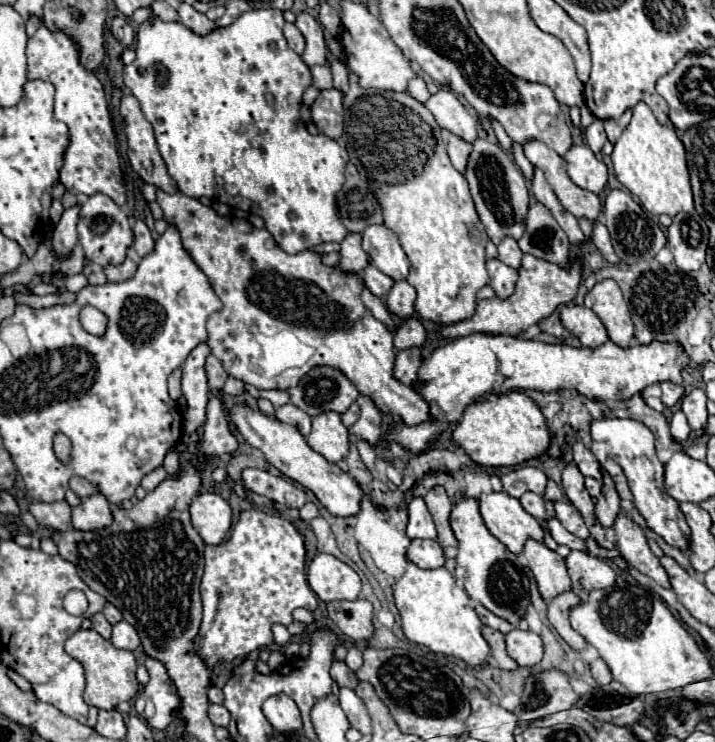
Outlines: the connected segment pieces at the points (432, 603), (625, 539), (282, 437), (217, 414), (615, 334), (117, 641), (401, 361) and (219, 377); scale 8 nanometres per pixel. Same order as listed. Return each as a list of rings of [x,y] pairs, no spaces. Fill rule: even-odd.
[[[409,562],[407,572],[397,580],[393,590],[403,634],[411,642],[427,646],[437,654],[455,656],[457,660],[463,660],[475,670],[487,666],[491,650],[481,634],[481,620],[477,618],[467,592],[457,586],[455,578],[447,570],[423,570]]]
[[[619,516],[615,520],[615,534],[617,534],[617,548],[619,548],[621,556],[633,568],[637,568],[641,574],[653,578],[663,588],[671,588],[667,572],[659,564],[659,558],[649,550],[647,538],[639,524],[635,524],[631,518]]]
[[[233,406],[229,416],[235,422],[235,426],[239,428],[239,432],[245,436],[245,440],[253,448],[259,448],[265,454],[269,464],[279,468],[281,474],[285,474],[287,478],[293,478],[295,482],[299,482],[301,486],[311,490],[317,496],[317,500],[331,514],[335,514],[335,516],[355,516],[357,512],[361,512],[363,488],[349,474],[345,474],[337,464],[327,462],[319,452],[315,452],[305,442],[305,438],[301,436],[301,432],[295,426],[283,424],[283,422],[275,420],[273,416],[253,412],[251,408],[245,408],[245,406]]]
[[[213,396],[207,404],[207,422],[203,424],[201,450],[203,454],[227,454],[235,452],[239,442],[229,428],[229,416],[219,396]]]
[[[597,282],[597,286],[593,286],[593,290],[589,290],[589,294],[585,296],[585,306],[599,316],[609,332],[609,340],[613,340],[621,348],[627,348],[631,344],[633,322],[617,282]]]
[[[121,620],[113,626],[111,644],[117,648],[123,648],[123,650],[135,650],[139,646],[139,634],[129,622]]]
[[[421,348],[413,350],[399,350],[397,352],[397,362],[395,362],[395,378],[401,380],[407,386],[419,386],[419,366],[423,362]]]
[[[213,354],[207,356],[207,378],[209,378],[211,394],[219,394],[223,384],[225,384],[225,380],[227,380],[227,372],[223,370],[221,362]]]

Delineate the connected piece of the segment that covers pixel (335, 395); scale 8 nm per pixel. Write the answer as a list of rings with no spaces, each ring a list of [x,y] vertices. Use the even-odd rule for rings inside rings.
[[[317,366],[313,368],[309,374],[305,374],[299,384],[295,388],[287,390],[291,396],[291,402],[295,406],[299,406],[301,410],[305,410],[309,416],[317,416],[323,412],[337,412],[337,414],[345,414],[345,410],[349,410],[349,406],[359,398],[357,388],[347,380],[347,376],[343,376],[339,370],[333,370],[329,366]]]

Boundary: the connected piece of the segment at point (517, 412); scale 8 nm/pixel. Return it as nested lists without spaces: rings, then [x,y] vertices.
[[[507,392],[469,404],[463,420],[453,432],[453,440],[467,450],[473,462],[481,466],[517,466],[539,458],[551,446],[551,432],[541,408],[523,392]]]

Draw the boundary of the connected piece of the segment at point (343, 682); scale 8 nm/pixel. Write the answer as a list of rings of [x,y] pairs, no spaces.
[[[333,662],[333,666],[331,666],[331,678],[339,684],[339,688],[357,688],[357,684],[359,684],[359,680],[357,680],[357,676],[355,676],[355,672],[353,670],[349,670],[347,668],[347,664],[343,664],[343,662]]]

